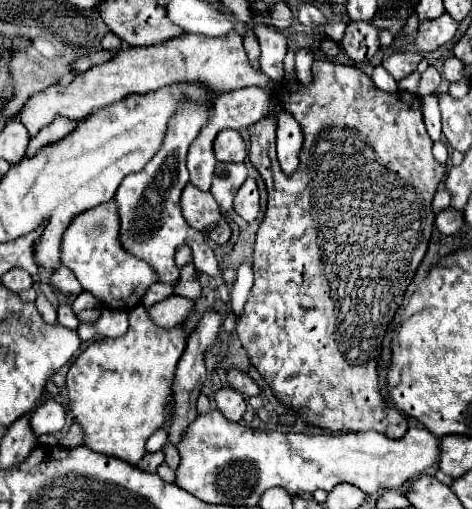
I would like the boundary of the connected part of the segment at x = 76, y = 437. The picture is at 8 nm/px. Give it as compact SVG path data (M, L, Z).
M74 423L74 425L70 427L70 431L60 439L58 447L62 447L62 449L74 449L74 447L80 445L80 443L82 443L82 431L80 431L80 427Z

